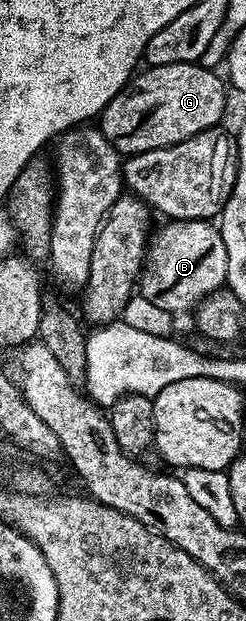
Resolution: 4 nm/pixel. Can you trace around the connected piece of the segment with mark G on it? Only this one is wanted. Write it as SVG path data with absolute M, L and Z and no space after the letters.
M200 62L153 65L144 70L132 76L99 116L100 132L122 156L172 146L221 123L227 85L216 70Z

